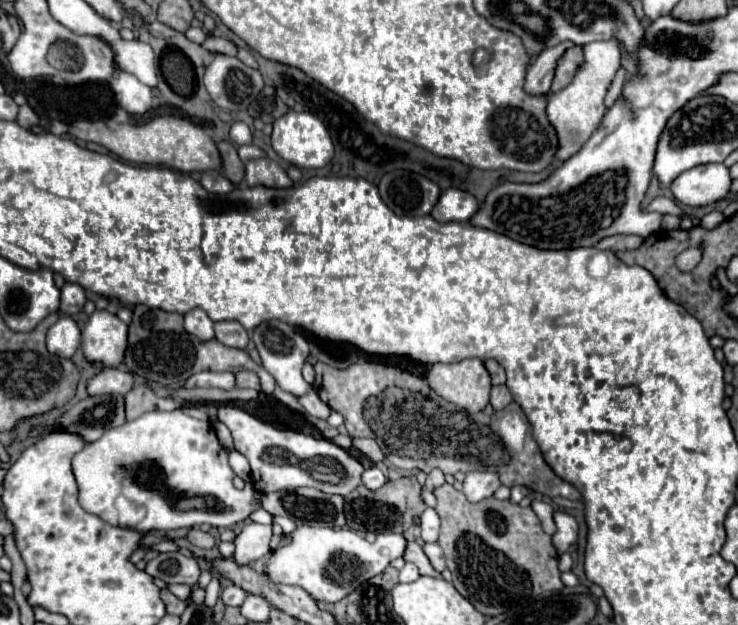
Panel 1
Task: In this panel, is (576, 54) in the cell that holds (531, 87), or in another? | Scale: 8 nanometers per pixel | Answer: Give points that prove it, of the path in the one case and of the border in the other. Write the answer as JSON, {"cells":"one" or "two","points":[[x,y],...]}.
{"cells":"two","points":[[551,93],[550,90],[552,87],[553,79],[555,78],[557,63],[559,62],[559,59],[569,49],[572,49],[575,46]]}

